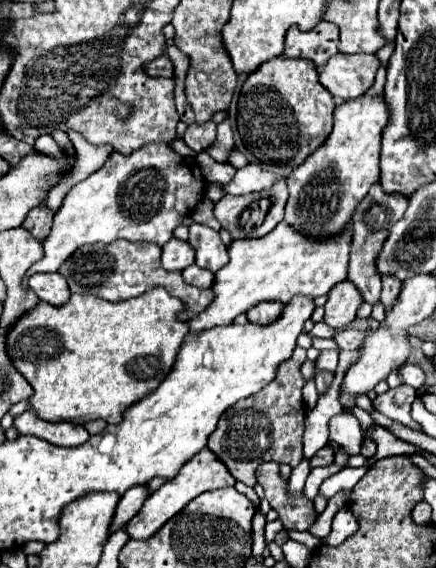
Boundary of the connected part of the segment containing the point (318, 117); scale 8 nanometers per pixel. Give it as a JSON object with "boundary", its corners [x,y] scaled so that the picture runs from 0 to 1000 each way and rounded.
{"boundary":[[[628,100],[601,111],[583,129],[569,132],[564,146],[555,150],[555,164],[546,174],[546,231],[560,248],[560,259],[601,287],[628,283],[638,290],[670,290],[683,294],[711,269],[720,269],[761,231],[761,199],[771,181],[752,157],[743,157],[729,143],[729,125],[716,107],[697,104],[661,104],[661,100]]]}

